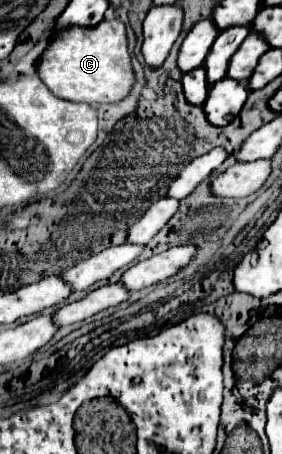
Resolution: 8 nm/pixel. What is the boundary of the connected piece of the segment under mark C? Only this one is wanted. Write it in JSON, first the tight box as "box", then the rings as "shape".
{"box":[36,19,136,107],"shape":[[[104,19],[96,27],[70,27],[68,31],[62,31],[58,39],[48,43],[36,69],[44,85],[56,97],[94,107],[124,101],[136,83],[132,57],[128,53],[126,27],[118,19]]]}

